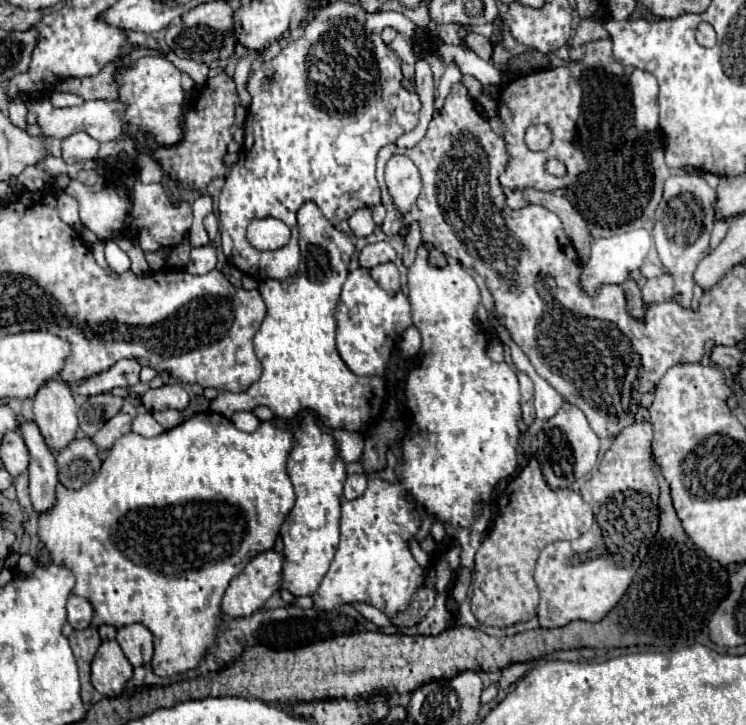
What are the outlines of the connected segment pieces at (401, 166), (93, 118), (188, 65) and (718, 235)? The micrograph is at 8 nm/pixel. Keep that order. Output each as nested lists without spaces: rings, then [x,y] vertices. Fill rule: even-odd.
[[[395,154],[389,158],[385,166],[385,182],[397,212],[399,214],[411,212],[421,192],[421,176],[417,166],[407,156]]]
[[[37,98],[37,100],[27,102],[27,110],[37,116],[37,126],[41,128],[41,134],[47,138],[57,138],[57,140],[63,140],[75,132],[87,132],[99,142],[111,142],[121,134],[121,128],[125,124],[123,120],[125,106],[119,100],[113,100],[113,102],[91,100],[73,108],[55,108],[49,98]]]
[[[167,52],[165,58],[169,58],[181,72],[187,72],[195,84],[205,84],[207,80],[207,72],[209,72],[209,66],[205,64],[199,64],[199,62],[193,62],[193,60],[185,60],[185,58],[179,58],[175,56],[173,52]]]
[[[717,220],[715,222],[715,228],[713,228],[713,234],[711,234],[711,248],[715,248],[727,234],[727,222],[725,220]]]

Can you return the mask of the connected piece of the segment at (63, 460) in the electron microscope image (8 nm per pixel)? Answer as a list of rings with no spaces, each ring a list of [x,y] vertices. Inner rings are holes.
[[[91,438],[73,440],[67,448],[59,452],[57,466],[59,466],[59,482],[65,488],[71,490],[83,488],[89,480],[95,478],[95,474],[101,468],[101,458],[95,442]]]

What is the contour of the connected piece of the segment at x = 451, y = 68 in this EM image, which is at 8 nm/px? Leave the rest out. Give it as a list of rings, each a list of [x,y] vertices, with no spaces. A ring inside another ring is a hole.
[[[443,62],[443,66],[445,66],[445,72],[443,72],[443,76],[441,76],[441,80],[439,80],[439,86],[437,86],[435,110],[441,110],[443,100],[445,100],[445,96],[449,94],[451,86],[457,84],[457,82],[461,82],[461,76],[463,76],[461,70],[459,70],[459,66],[457,66],[455,62]]]

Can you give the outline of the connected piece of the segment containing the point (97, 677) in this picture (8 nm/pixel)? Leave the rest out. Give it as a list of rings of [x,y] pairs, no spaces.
[[[115,640],[103,642],[91,664],[91,684],[95,690],[107,698],[119,696],[131,676],[133,666],[121,652],[119,644]]]

